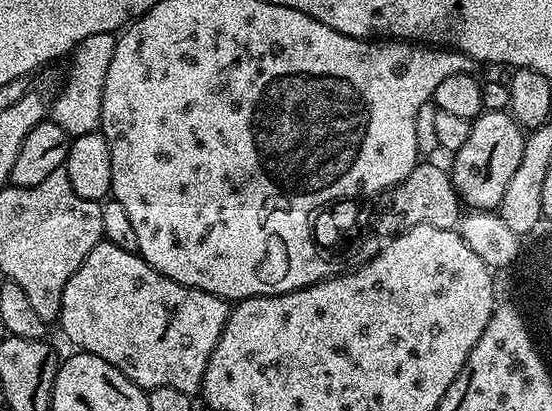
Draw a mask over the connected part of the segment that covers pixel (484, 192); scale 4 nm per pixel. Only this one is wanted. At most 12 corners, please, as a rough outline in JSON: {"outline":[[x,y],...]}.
{"outline":[[507,111],[471,122],[451,182],[468,210],[498,210],[525,130]]}

